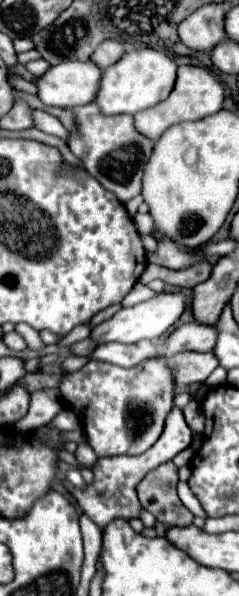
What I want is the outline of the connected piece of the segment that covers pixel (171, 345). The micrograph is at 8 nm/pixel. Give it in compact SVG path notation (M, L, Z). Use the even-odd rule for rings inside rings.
M198 322L182 324L164 342L164 356L170 358L184 350L210 352L210 350L214 350L216 338L218 338L216 326L206 326L206 324L198 324Z

